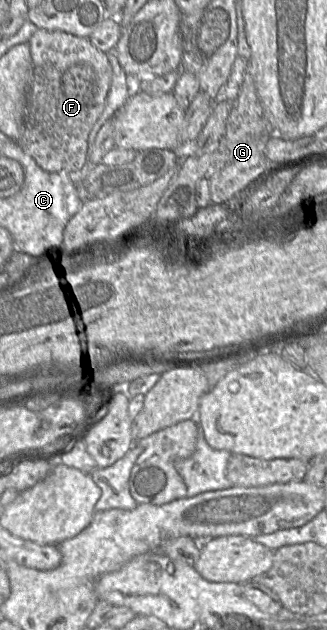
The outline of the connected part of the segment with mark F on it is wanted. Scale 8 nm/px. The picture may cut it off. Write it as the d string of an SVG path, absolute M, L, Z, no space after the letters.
M37 29L28 44L33 66L23 134L16 142L47 172L79 172L88 160L88 136L104 110L111 84L112 68L107 54L92 45L88 38L58 30Z

